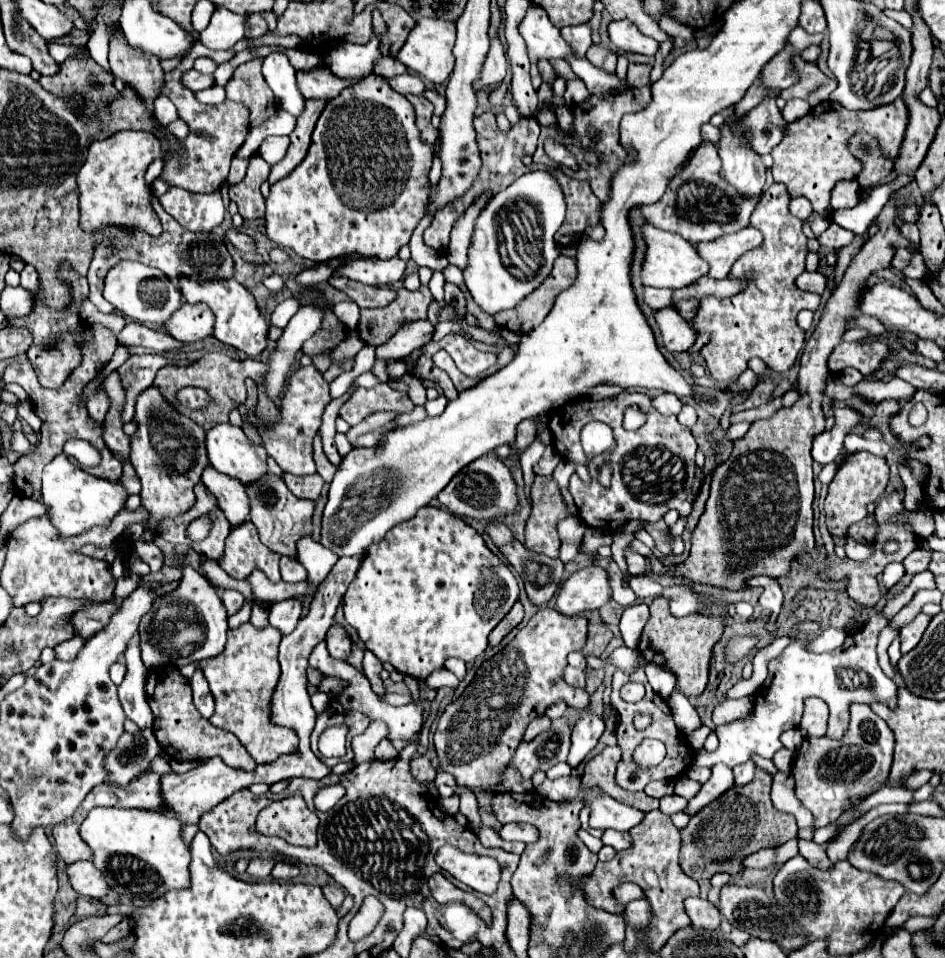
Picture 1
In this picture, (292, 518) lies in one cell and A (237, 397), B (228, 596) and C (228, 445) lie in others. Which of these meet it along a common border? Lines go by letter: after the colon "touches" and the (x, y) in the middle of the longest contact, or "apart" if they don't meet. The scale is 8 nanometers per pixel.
A: apart
B: apart
C: touches (257, 481)

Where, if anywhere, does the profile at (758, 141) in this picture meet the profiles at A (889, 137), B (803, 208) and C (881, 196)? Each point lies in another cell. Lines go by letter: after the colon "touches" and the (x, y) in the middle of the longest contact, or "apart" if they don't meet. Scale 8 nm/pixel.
A: touches (781, 140)
B: apart
C: apart

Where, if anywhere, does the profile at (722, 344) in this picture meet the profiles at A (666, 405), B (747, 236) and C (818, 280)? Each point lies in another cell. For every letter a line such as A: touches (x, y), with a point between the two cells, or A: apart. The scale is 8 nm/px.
A: apart
B: touches (749, 250)
C: touches (802, 289)

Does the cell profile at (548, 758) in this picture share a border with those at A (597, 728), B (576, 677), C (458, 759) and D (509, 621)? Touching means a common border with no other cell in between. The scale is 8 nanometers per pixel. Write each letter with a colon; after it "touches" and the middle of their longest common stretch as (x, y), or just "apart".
A: touches (570, 744)
B: apart
C: touches (514, 751)
D: apart

